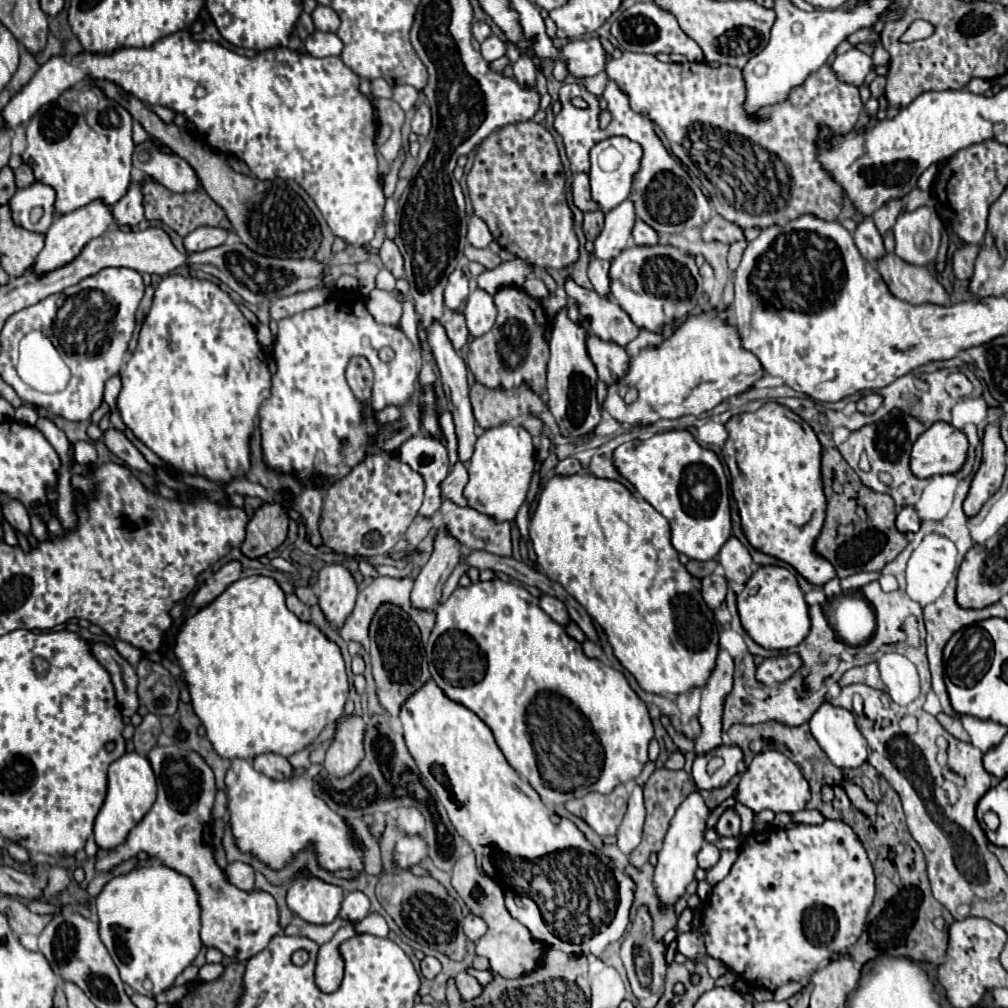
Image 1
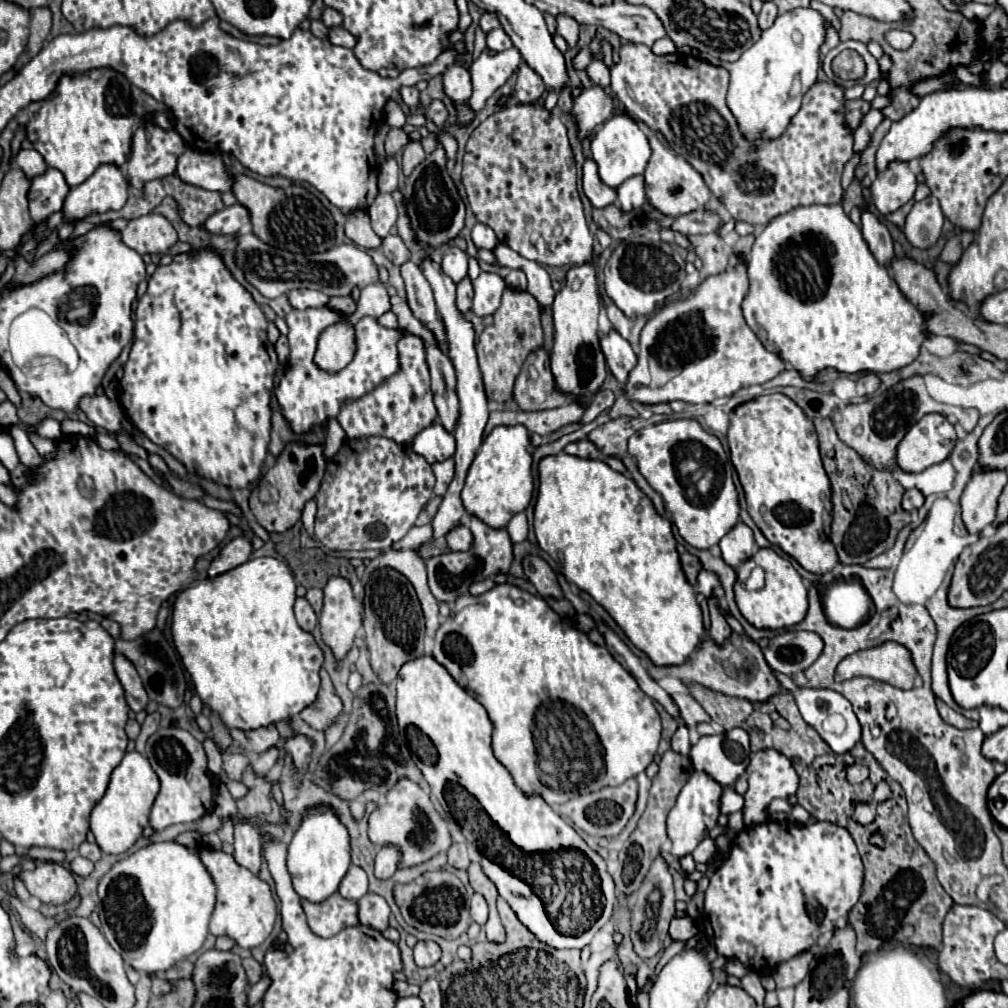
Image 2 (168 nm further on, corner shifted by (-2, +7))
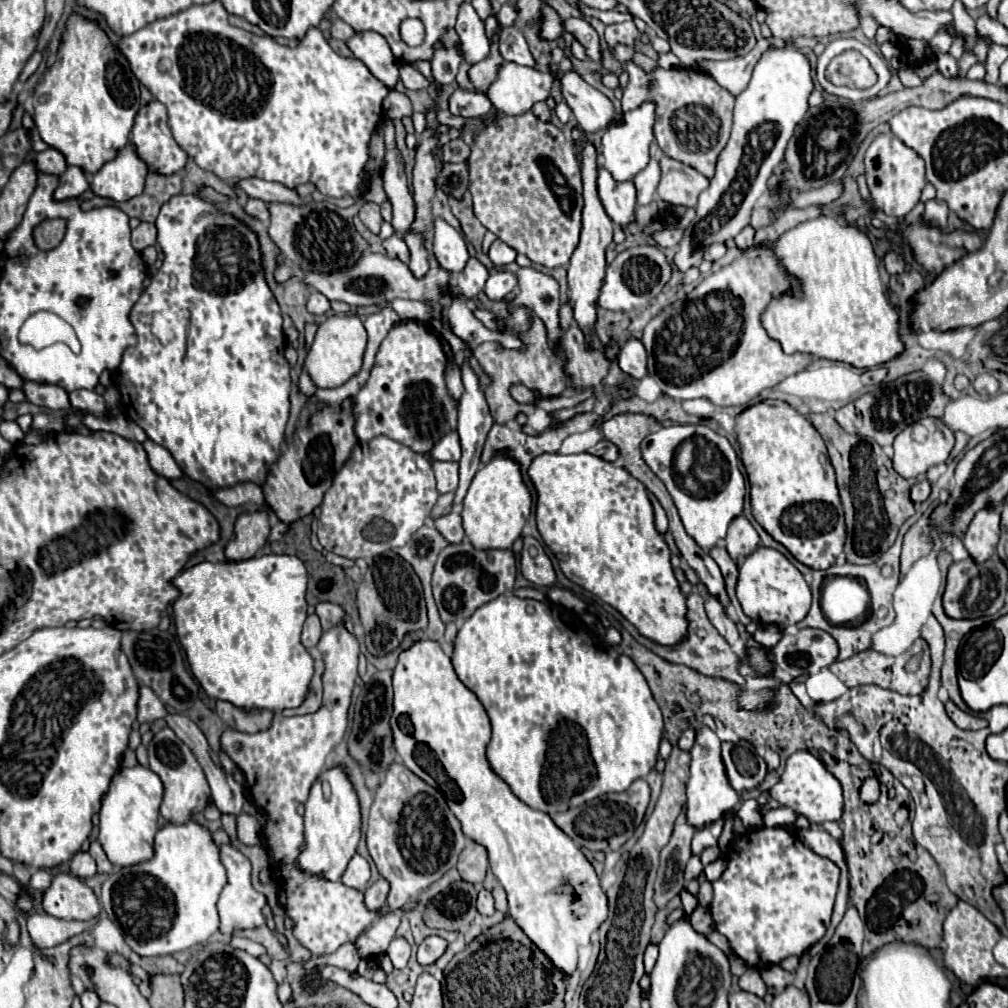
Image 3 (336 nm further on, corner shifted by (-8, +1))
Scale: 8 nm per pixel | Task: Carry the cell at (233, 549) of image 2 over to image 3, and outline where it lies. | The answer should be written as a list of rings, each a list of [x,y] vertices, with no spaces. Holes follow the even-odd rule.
[[[266,510],[260,512],[244,512],[236,520],[234,536],[230,544],[226,546],[226,562],[242,562],[254,558],[260,548],[266,544],[270,526],[268,526],[268,514]]]

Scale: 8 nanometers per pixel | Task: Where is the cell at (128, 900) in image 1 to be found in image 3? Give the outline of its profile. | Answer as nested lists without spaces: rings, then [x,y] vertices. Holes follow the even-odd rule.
[[[190,820],[188,824],[180,826],[166,824],[162,830],[158,830],[154,840],[154,856],[150,860],[112,872],[102,884],[100,904],[108,918],[116,926],[120,926],[124,942],[130,946],[132,952],[142,958],[172,956],[176,952],[190,950],[196,944],[208,942],[208,938],[218,930],[220,918],[216,902],[224,884],[226,870],[220,864],[218,846],[212,842],[212,834],[206,828],[198,826],[196,820]]]

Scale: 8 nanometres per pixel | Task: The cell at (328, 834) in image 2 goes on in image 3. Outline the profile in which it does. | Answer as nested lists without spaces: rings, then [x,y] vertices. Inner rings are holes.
[[[342,768],[326,770],[312,786],[304,812],[304,844],[300,848],[296,868],[306,874],[336,882],[348,868],[360,842],[360,806],[358,796]]]

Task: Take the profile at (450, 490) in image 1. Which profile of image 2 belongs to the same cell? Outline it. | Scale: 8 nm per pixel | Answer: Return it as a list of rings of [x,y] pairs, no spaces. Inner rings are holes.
[[[446,458],[444,462],[436,462],[432,464],[432,470],[436,474],[436,486],[434,486],[434,494],[444,496],[448,490],[448,484],[454,478],[454,458]]]

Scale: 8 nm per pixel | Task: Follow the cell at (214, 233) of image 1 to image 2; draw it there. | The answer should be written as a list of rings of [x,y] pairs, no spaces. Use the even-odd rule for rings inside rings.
[[[236,202],[232,206],[222,208],[216,214],[212,214],[204,222],[204,228],[210,232],[216,232],[216,234],[234,234],[248,222],[250,222],[250,214],[248,214],[246,206]]]

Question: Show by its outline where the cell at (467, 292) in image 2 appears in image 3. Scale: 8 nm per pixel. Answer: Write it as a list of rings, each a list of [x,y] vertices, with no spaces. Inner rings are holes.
[[[470,258],[464,272],[458,274],[458,290],[460,290],[460,294],[464,294],[466,300],[474,300],[482,292],[486,278],[488,278],[486,266],[482,262],[478,262],[476,258]]]

